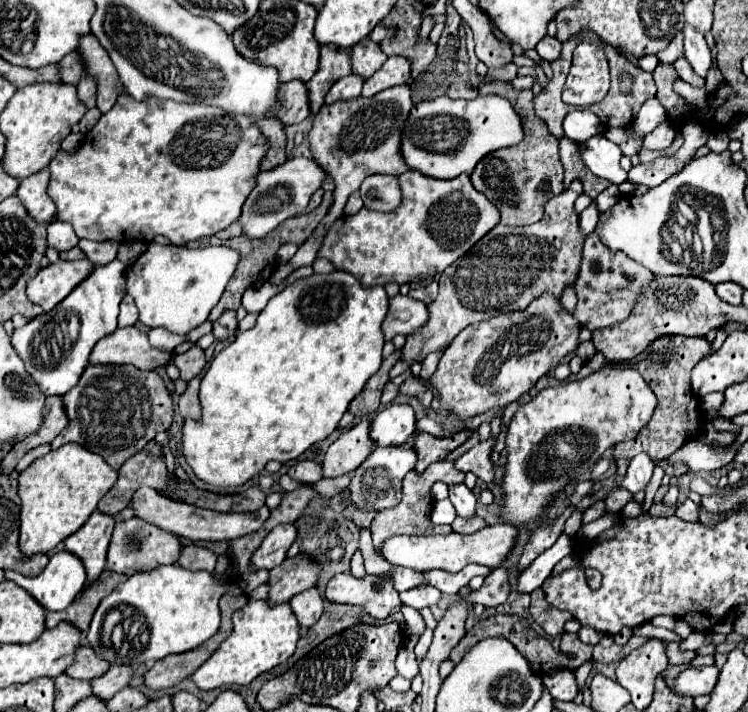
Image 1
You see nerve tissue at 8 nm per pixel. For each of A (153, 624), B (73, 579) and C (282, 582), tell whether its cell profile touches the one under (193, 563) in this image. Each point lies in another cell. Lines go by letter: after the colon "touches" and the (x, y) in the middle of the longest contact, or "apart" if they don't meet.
A: touches (194, 570)
B: apart
C: apart

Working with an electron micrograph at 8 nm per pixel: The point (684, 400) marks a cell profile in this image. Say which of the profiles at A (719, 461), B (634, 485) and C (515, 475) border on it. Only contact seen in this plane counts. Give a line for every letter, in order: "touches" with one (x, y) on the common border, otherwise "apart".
A: touches (680, 447)
B: touches (632, 459)
C: touches (654, 407)

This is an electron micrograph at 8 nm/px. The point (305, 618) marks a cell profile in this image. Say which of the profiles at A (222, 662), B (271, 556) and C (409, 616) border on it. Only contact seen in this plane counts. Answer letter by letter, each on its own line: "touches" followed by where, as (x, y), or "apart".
A: touches (294, 616)
B: apart
C: apart

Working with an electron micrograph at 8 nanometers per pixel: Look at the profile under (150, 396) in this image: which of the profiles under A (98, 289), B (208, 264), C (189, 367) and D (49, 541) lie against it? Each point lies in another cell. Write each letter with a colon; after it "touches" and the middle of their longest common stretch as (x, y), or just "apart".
A: touches (78, 381)
B: apart
C: apart
D: touches (89, 451)

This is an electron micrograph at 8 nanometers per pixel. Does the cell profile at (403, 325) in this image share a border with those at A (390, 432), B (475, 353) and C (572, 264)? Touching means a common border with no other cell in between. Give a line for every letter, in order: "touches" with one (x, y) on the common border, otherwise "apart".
A: apart
B: apart
C: touches (423, 324)

